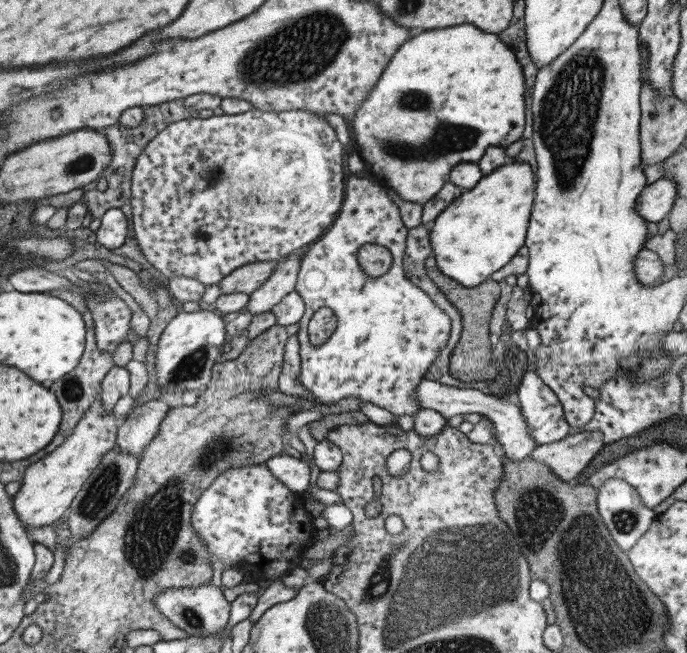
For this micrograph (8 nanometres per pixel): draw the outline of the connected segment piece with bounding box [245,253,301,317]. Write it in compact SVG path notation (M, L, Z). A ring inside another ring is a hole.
M294 253L286 256L286 262L278 262L278 268L272 272L272 276L249 296L245 310L252 317L262 312L271 312L284 296L295 290L300 266L300 257Z

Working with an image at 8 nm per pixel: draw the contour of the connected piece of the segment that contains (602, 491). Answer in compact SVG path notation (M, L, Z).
M610 478L597 489L597 507L612 539L623 551L633 548L634 544L642 538L644 532L650 528L653 520L657 517L654 509L648 508L642 501L640 494L625 480Z

